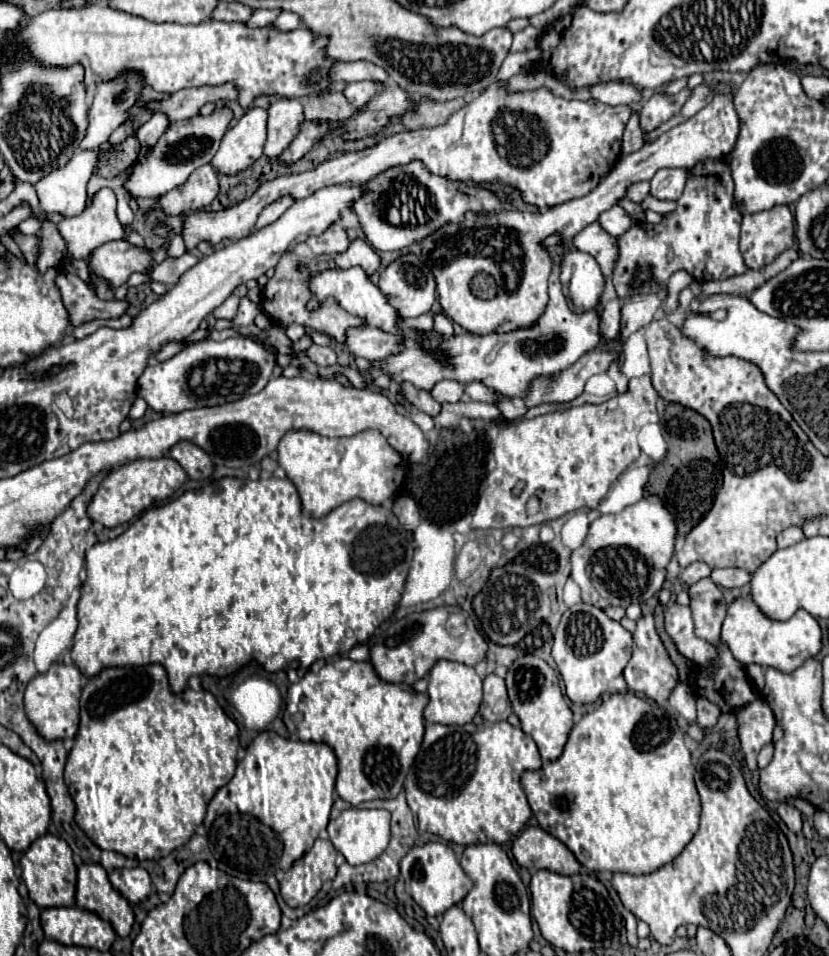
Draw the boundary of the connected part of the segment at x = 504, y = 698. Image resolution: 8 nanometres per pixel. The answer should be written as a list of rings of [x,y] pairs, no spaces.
[[[487,675],[483,679],[483,703],[481,715],[485,721],[503,721],[512,713],[506,683],[497,675]]]

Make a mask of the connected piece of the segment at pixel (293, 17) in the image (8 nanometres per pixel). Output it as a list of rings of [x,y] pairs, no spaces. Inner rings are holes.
[[[283,11],[283,13],[277,17],[277,21],[275,21],[273,25],[277,25],[279,29],[285,29],[285,31],[293,31],[293,29],[297,29],[297,27],[301,25],[301,19],[299,19],[297,13]]]

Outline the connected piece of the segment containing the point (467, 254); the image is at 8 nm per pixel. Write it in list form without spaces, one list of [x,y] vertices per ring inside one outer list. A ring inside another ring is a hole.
[[[715,95],[713,101],[691,119],[669,129],[655,141],[647,141],[639,151],[623,155],[613,173],[603,177],[601,185],[585,197],[567,201],[565,205],[555,205],[539,215],[525,211],[501,211],[491,217],[479,217],[469,213],[463,223],[441,227],[423,241],[423,251],[431,263],[445,315],[475,335],[509,333],[533,327],[547,307],[547,279],[551,273],[551,261],[545,253],[541,253],[541,245],[537,245],[541,237],[561,229],[565,237],[573,239],[605,209],[619,203],[633,183],[649,181],[659,169],[679,167],[689,171],[707,159],[727,159],[737,143],[739,131],[741,121],[733,107],[733,99],[729,95]],[[477,273],[487,273],[495,279],[499,293],[493,299],[479,299],[473,295],[471,279]]]

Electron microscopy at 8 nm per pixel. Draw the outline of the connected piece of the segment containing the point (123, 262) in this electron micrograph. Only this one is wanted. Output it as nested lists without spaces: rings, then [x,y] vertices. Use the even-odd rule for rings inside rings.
[[[119,239],[97,247],[87,263],[99,277],[107,279],[109,285],[117,289],[133,271],[147,271],[153,257],[147,247],[137,247],[125,239]]]

